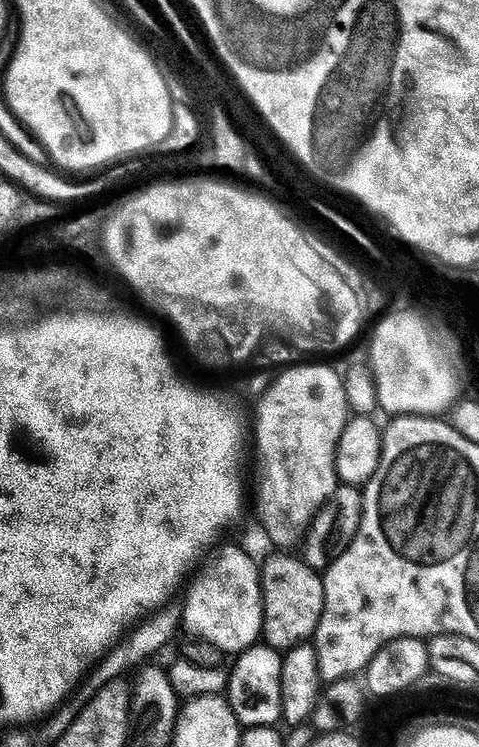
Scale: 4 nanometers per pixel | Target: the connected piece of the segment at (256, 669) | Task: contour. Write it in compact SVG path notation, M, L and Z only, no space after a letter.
M259 642L241 652L235 657L236 665L230 668L228 677L228 689L226 699L228 705L234 710L238 722L245 729L249 728L276 728L284 719L284 707L282 706L282 666L284 656L274 648L269 648L267 644Z

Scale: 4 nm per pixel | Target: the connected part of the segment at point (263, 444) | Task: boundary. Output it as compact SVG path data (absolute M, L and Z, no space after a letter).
M312 362L283 376L272 388L272 396L264 400L264 412L260 412L260 456L264 456L265 475L258 490L258 507L264 514L267 539L272 539L277 549L288 550L291 544L297 545L312 520L331 501L328 499L337 495L336 451L349 419L343 375Z

